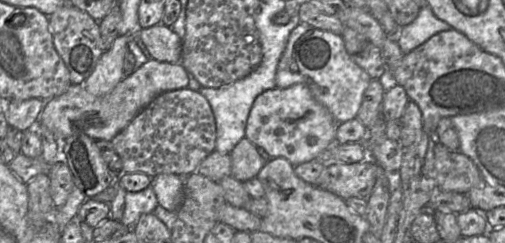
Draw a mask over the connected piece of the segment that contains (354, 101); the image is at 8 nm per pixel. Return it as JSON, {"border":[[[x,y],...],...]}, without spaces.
{"border":[[[300,22],[290,33],[276,71],[276,86],[306,84],[316,101],[326,107],[338,123],[355,119],[371,76],[348,54],[340,34]]]}

